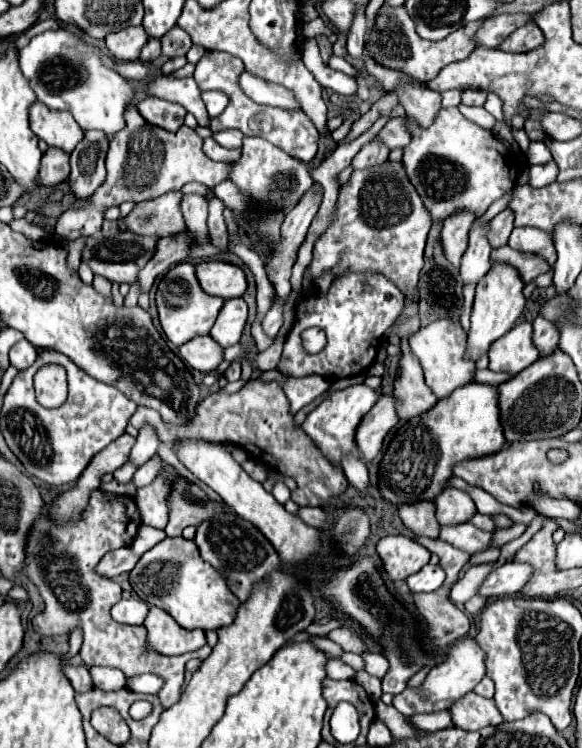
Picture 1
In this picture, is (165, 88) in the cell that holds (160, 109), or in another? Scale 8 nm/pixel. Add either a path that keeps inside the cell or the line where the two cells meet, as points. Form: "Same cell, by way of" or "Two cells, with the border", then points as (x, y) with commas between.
Two cells, with the border (147, 96), (159, 97), (163, 100), (169, 100), (169, 102), (176, 102), (184, 108), (185, 112)

